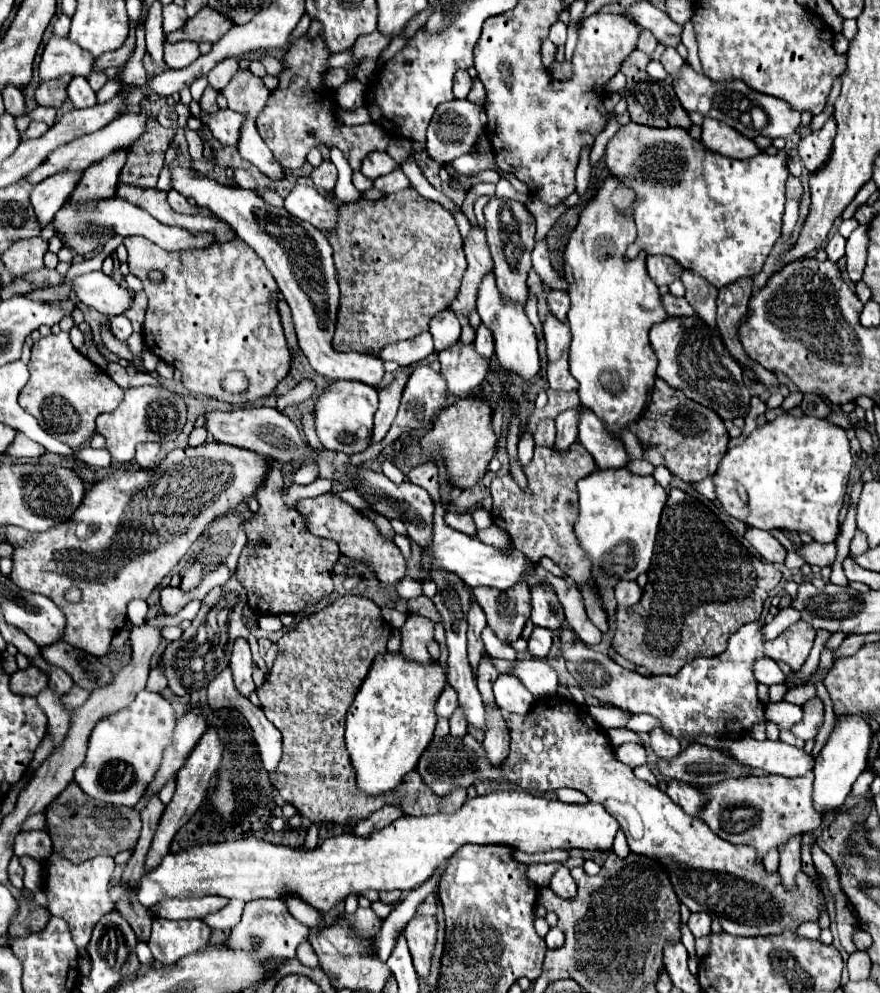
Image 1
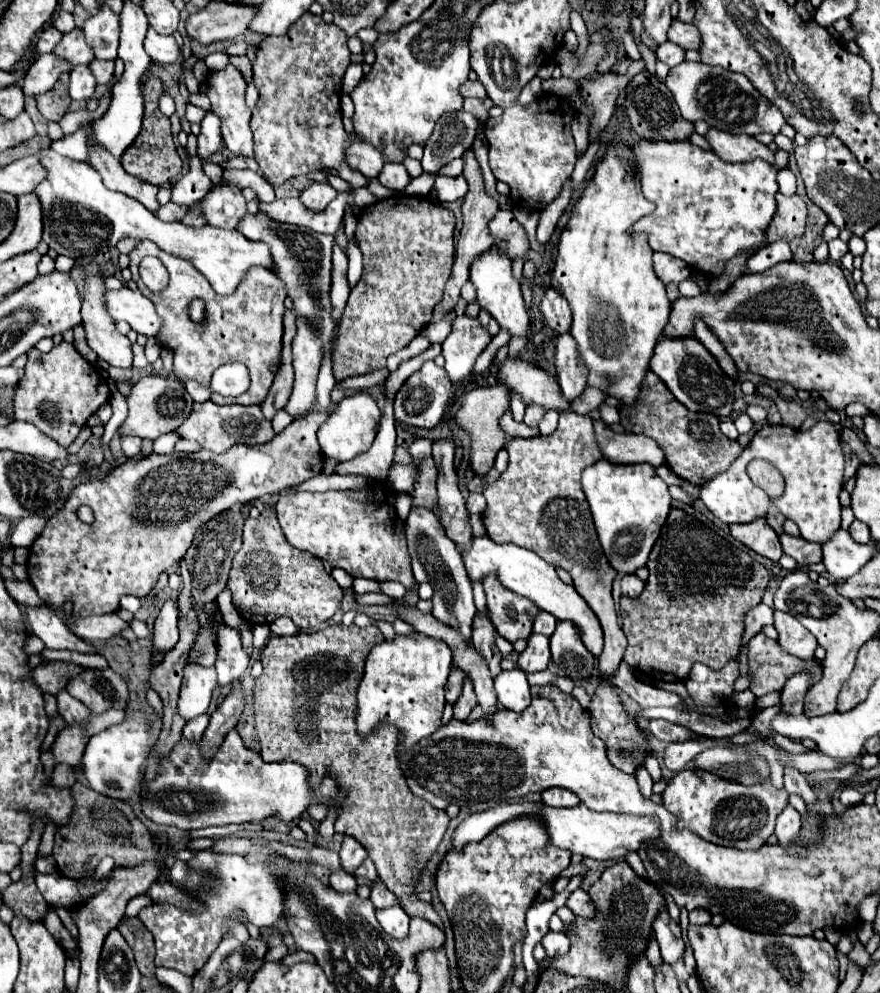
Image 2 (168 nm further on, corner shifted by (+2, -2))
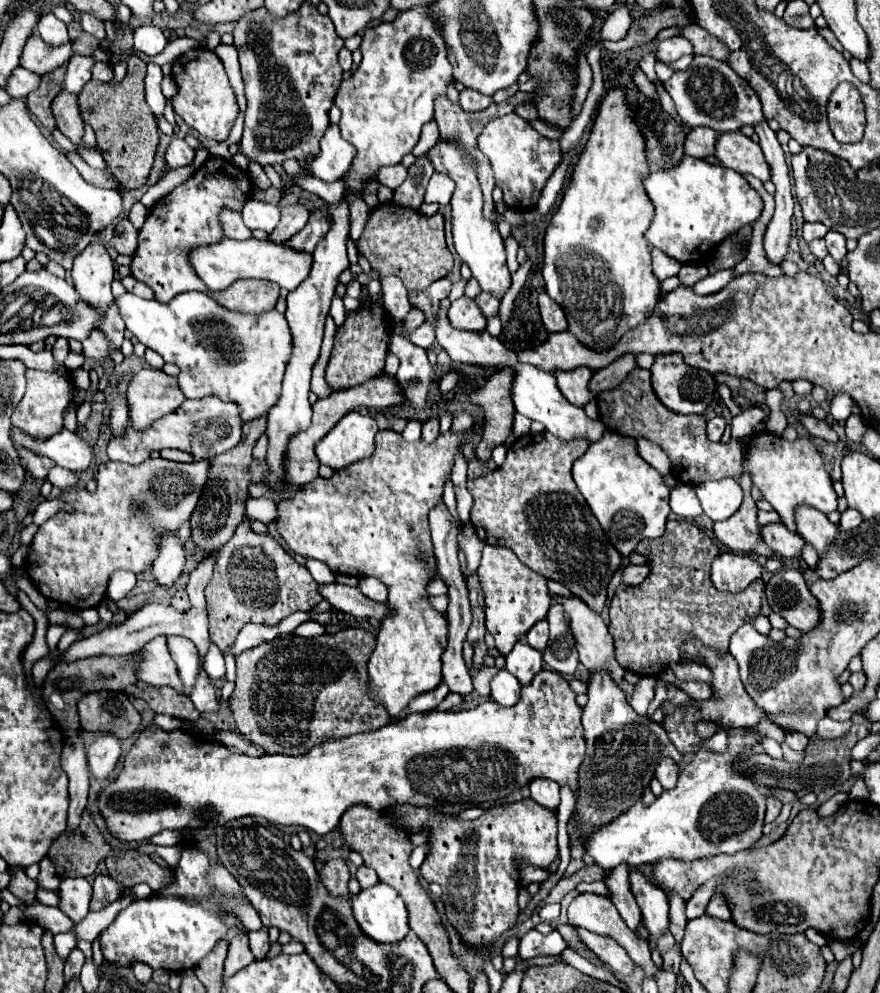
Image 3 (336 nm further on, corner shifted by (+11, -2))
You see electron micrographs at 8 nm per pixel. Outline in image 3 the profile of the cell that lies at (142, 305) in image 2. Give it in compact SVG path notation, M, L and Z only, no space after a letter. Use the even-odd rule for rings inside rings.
M186 291L176 295L170 303L146 301L132 293L124 293L116 297L118 311L126 323L126 329L144 343L148 349L160 353L164 361L172 361L180 367L178 385L188 399L200 399L204 395L216 395L222 401L234 401L240 407L240 415L244 421L266 415L268 409L280 397L280 383L284 377L284 367L292 353L292 335L288 329L288 321L276 309L268 311L260 317L232 313L212 301L206 293Z

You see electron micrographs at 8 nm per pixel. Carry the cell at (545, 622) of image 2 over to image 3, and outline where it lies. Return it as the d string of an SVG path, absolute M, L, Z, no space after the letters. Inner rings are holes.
M546 619L538 621L538 623L528 631L526 639L528 639L528 643L530 643L534 649L544 651L546 643L548 643L548 621L546 621Z

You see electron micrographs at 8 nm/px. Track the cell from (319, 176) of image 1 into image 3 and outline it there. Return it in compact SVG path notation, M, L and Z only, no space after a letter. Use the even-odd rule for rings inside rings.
M302 203L282 207L282 219L280 219L278 227L270 233L270 241L282 243L282 241L290 239L294 233L298 233L306 225L308 217L310 217L310 211Z

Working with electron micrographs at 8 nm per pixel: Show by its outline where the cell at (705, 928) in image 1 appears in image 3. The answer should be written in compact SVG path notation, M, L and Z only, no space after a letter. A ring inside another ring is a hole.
M716 879L714 881L708 881L708 885L704 885L704 889L698 889L694 893L694 897L690 897L690 901L686 901L686 917L688 919L696 919L696 917L702 917L706 913L706 907L710 903L710 897L716 889Z

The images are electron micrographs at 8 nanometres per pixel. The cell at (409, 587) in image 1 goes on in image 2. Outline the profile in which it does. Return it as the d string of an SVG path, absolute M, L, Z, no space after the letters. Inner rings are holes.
M381 581L379 591L385 593L387 597L391 597L391 599L403 599L405 593L407 593L405 587L401 583L397 583L397 581Z

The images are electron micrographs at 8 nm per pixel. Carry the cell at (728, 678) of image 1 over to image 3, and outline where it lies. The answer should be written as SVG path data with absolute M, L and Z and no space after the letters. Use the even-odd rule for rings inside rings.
M552 605L548 611L550 641L544 649L544 665L560 675L574 675L578 667L578 651L574 647L574 637L560 605Z

